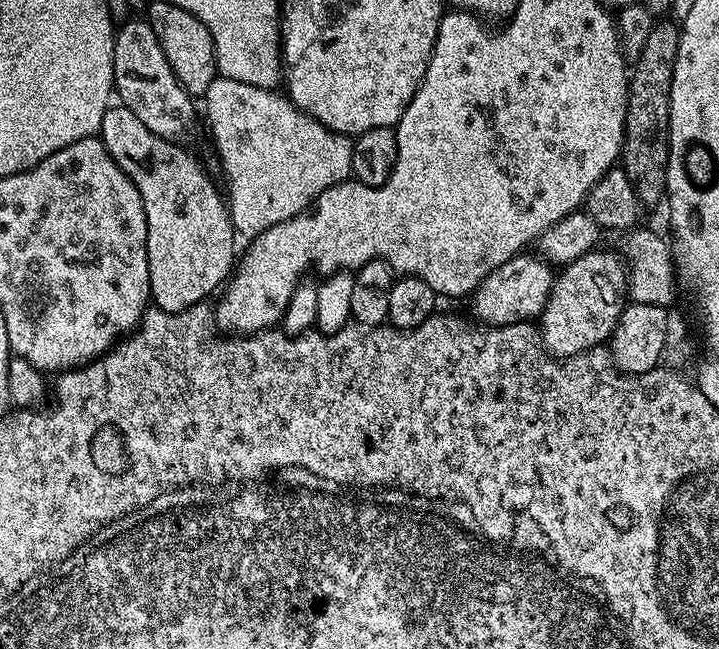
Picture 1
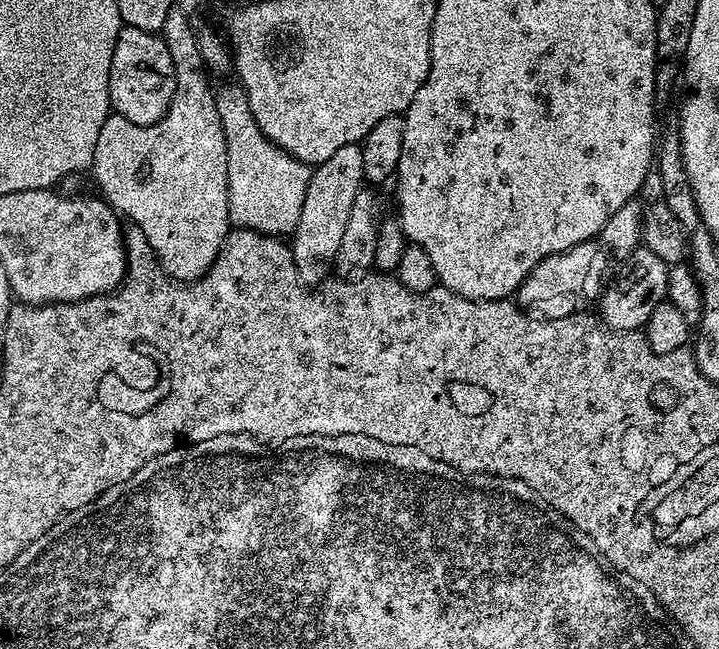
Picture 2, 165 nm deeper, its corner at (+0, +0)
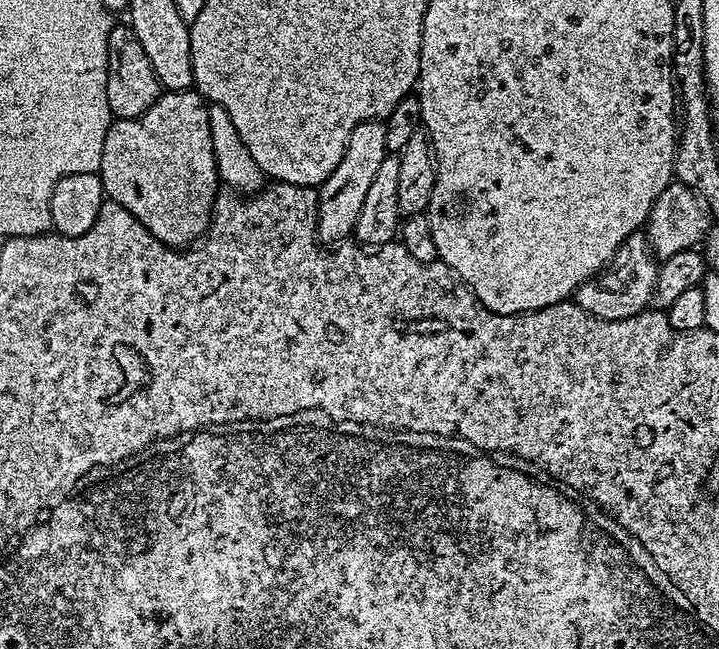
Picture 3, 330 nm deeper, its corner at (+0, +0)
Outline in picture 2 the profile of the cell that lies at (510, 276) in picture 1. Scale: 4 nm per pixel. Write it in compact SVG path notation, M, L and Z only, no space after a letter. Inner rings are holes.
M595 239L582 242L565 252L552 254L534 266L534 270L520 283L520 289L514 294L515 303L523 311L546 320L583 313L604 295L606 281L609 279L608 260L608 249Z

